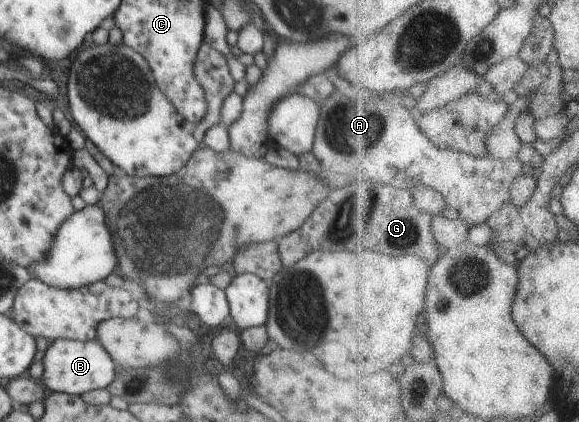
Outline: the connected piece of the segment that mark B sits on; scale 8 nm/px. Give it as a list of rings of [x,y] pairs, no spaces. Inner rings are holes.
[[[56,339],[49,343],[43,359],[44,373],[41,382],[49,393],[80,396],[94,389],[107,388],[114,381],[118,367],[98,341]]]

